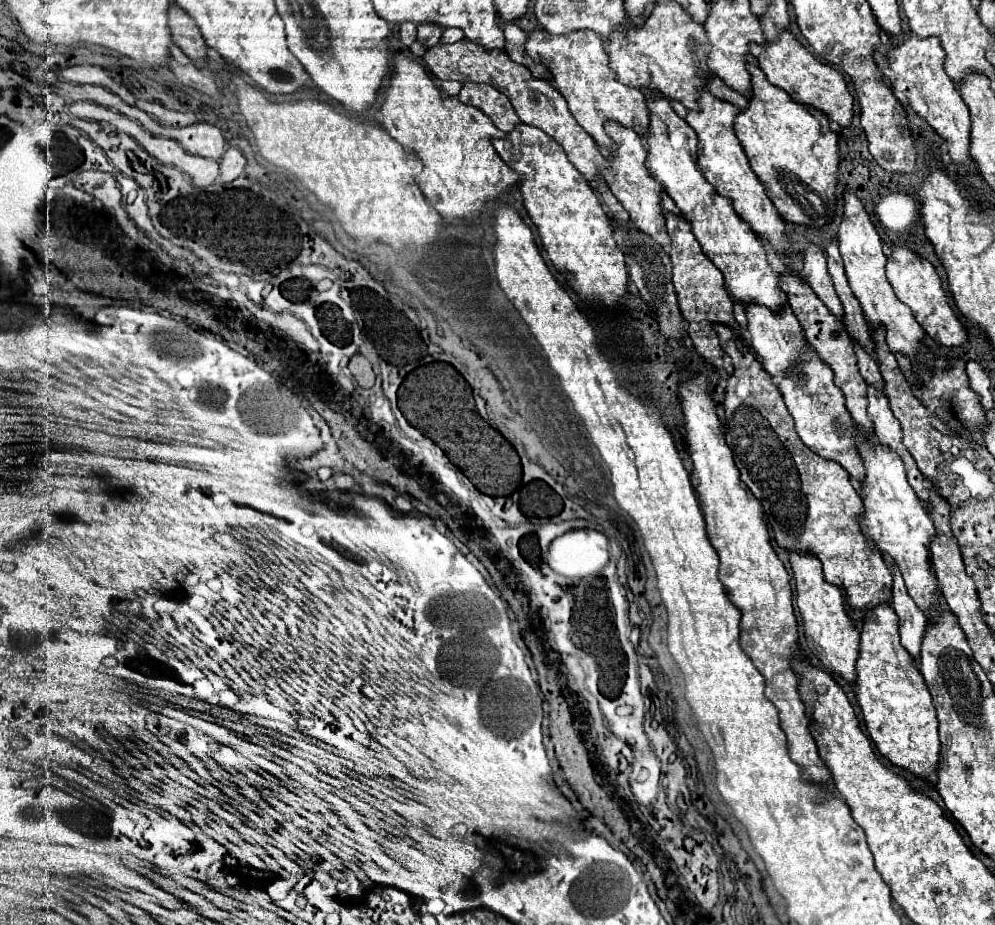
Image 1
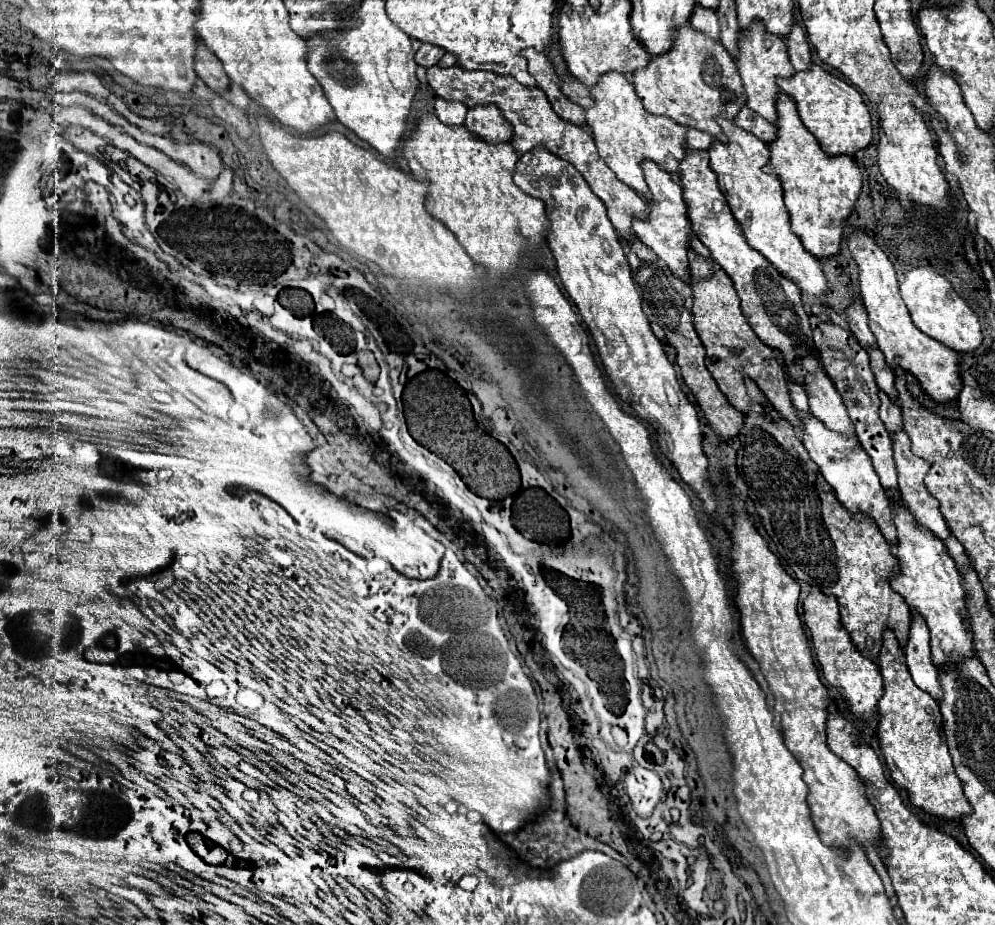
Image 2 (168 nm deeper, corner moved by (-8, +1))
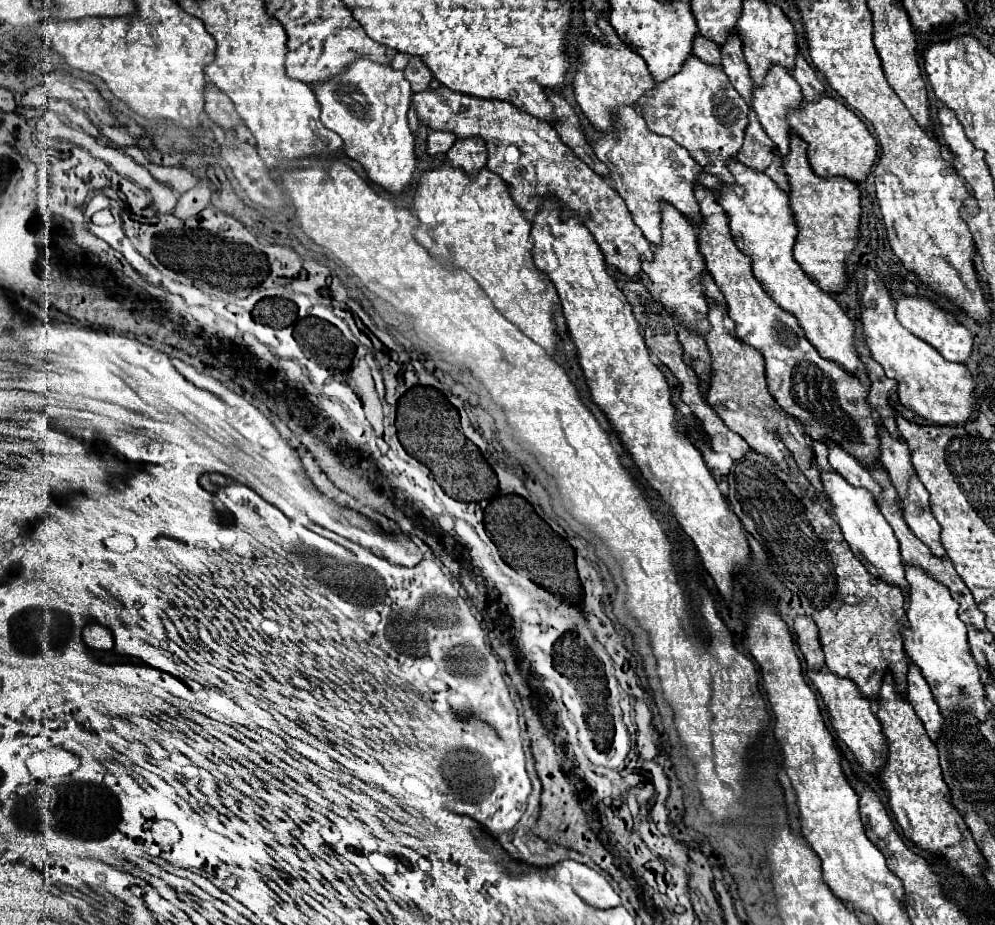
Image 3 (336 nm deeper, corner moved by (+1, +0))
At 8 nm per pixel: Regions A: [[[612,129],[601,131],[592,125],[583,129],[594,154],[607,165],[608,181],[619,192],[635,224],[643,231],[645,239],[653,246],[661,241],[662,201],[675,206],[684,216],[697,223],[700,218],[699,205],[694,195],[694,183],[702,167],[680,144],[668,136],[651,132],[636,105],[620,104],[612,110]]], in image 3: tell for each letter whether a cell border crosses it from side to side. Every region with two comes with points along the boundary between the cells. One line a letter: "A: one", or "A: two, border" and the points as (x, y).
A: one

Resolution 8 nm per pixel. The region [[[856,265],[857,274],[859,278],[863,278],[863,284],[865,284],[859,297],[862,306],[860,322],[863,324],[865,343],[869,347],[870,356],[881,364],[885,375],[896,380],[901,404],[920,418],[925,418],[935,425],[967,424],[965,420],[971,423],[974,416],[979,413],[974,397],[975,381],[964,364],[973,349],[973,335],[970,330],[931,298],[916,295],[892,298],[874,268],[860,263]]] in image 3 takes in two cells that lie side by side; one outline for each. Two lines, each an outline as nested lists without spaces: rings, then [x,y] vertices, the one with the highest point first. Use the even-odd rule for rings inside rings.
[[[856,264],[859,278],[863,278],[863,292],[860,293],[859,301],[861,303],[860,322],[863,324],[863,334],[865,334],[865,343],[869,347],[871,357],[881,364],[885,375],[888,378],[896,380],[898,384],[898,395],[901,404],[915,412],[920,418],[925,418],[935,425],[962,425],[967,424],[965,420],[972,422],[975,415],[978,415],[976,407],[976,398],[974,397],[975,381],[971,372],[964,363],[948,362],[941,353],[931,344],[914,336],[897,321],[894,298],[891,293],[879,279],[879,275],[874,268],[865,264]]]
[[[902,295],[894,299],[897,321],[911,334],[931,344],[948,362],[965,363],[973,349],[973,335],[957,318],[925,296]]]

